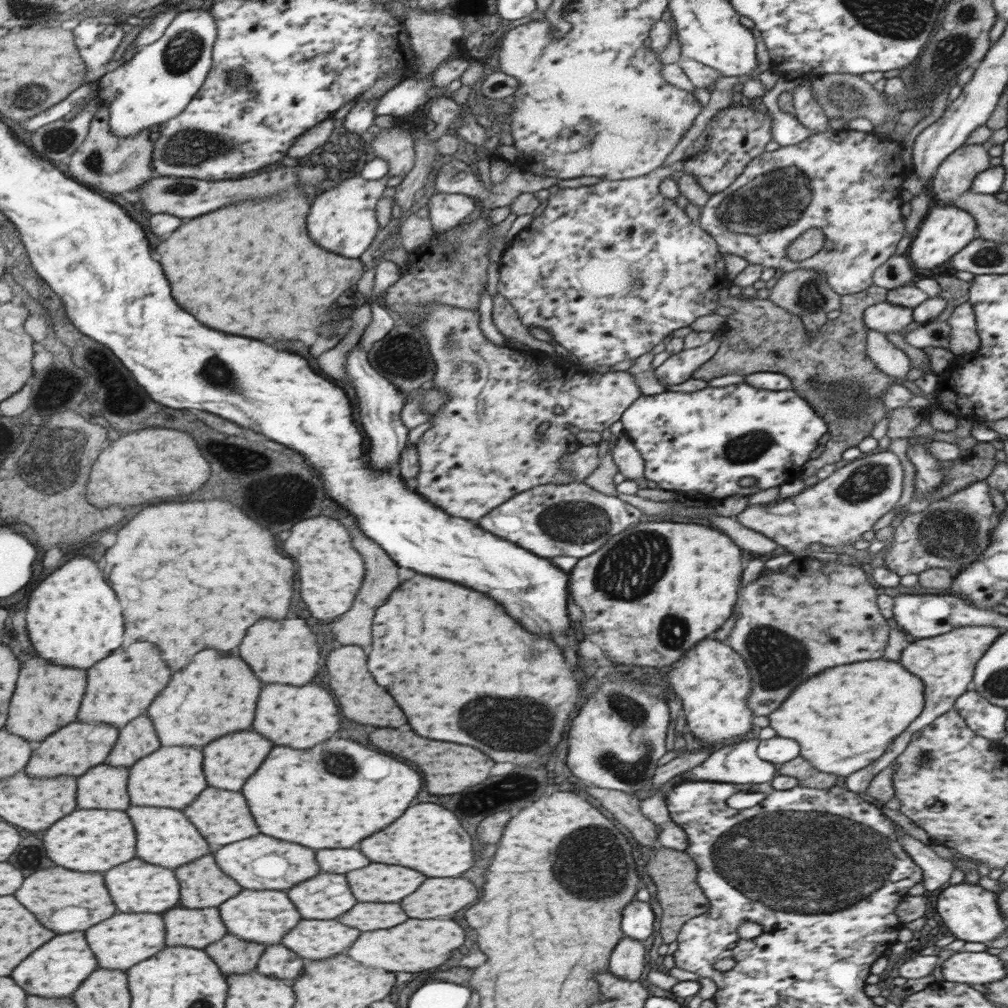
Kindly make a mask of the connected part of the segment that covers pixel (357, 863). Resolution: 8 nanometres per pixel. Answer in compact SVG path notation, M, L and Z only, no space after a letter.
M342 848L318 850L316 860L324 872L336 872L336 874L346 874L350 870L364 868L370 864L366 856L362 856L358 850L352 850L352 848L350 850L342 850Z

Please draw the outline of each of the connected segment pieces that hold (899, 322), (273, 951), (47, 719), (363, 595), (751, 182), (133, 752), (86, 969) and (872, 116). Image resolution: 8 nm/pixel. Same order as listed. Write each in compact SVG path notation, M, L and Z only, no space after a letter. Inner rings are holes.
M884 301L869 306L863 312L863 321L868 329L885 335L890 332L902 333L913 320L913 308L901 307Z
M281 944L267 946L255 968L260 973L291 983L298 978L305 967L306 960Z
M34 658L26 662L24 672L18 678L14 698L10 700L7 728L16 732L16 736L24 736L24 740L42 742L46 736L64 728L66 724L76 720L80 702L86 690L86 672L76 668L58 668L46 664L42 658Z
M350 524L348 530L352 532L352 542L356 544L356 550L362 554L364 558L364 566L366 566L366 576L362 582L362 588L358 590L358 596L350 608L348 614L343 614L336 620L340 624L332 626L335 638L338 638L338 645L356 645L356 646L370 646L372 644L372 618L376 608L380 608L384 604L384 600L388 600L388 596L392 594L392 590L398 588L400 584L400 576L398 576L398 566L394 560L388 558L388 554L372 540L368 540L360 528L356 524Z
M852 129L830 130L811 134L806 140L798 144L780 147L780 149L772 152L764 151L760 156L753 158L729 188L709 196L706 204L700 208L698 223L717 242L719 251L723 254L742 256L749 264L762 265L763 267L766 266L766 268L780 268L784 273L800 269L824 272L824 274L827 274L830 288L840 296L862 292L874 285L873 272L894 254L898 241L905 233L904 217L900 209L904 203L901 198L901 192L903 191L902 184L907 178L909 171L906 169L904 161L902 161L902 150L903 144L896 140L883 136L879 137L867 132L853 131ZM811 228L818 228L825 234L823 247L814 256L810 256L806 260L801 260L800 262L790 260L787 257L786 249L798 236Z
M138 716L126 727L120 727L120 744L112 752L112 765L130 768L140 759L158 751L159 735L148 716Z
M72 932L56 936L56 940L50 940L48 944L44 944L44 948L32 952L32 956L28 956L28 960L24 960L24 964L20 964L20 968L16 968L12 976L16 976L16 980L20 980L24 988L28 988L28 994L64 998L72 996L96 968L96 958L84 940L84 932Z
M823 74L809 80L812 92L816 96L816 101L824 109L824 113L828 119L844 118L846 121L851 121L853 118L864 117L877 126L882 121L894 118L900 114L885 100L886 94L880 92L873 87L873 84L862 79L859 74Z

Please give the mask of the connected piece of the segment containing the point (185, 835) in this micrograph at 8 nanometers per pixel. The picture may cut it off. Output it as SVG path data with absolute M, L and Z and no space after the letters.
M133 804L128 807L127 810L128 816L131 817L131 820L136 820L136 832L140 832L140 860L148 860L148 864L156 864L156 866L164 866L164 868L180 868L192 863L192 861L198 860L201 856L206 856L210 850L214 850L210 846L206 838L202 838L198 834L198 830L192 826L192 821L188 822L186 820L186 814L184 811L178 808L158 808L155 805L136 805Z

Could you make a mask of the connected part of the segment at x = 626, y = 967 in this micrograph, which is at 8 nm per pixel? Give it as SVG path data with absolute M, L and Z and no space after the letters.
M623 936L609 958L611 973L624 980L638 981L648 965L648 944Z

